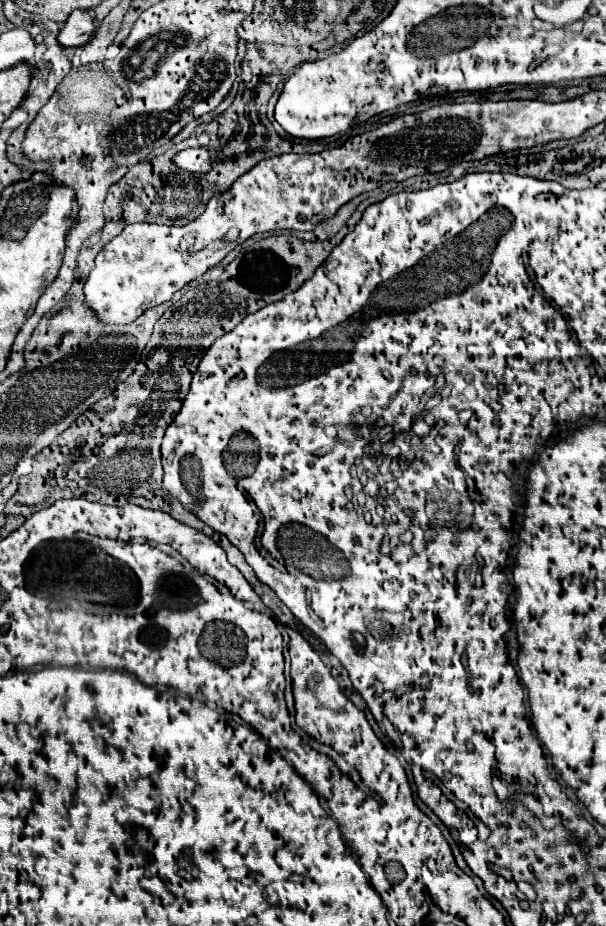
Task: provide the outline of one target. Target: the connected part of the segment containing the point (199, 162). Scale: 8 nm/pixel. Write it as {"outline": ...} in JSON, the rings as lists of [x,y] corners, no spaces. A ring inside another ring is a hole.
{"outline":[[[196,148],[196,150],[184,150],[180,154],[174,156],[174,162],[188,170],[188,172],[198,172],[198,174],[204,174],[210,170],[210,156],[204,148]]]}

